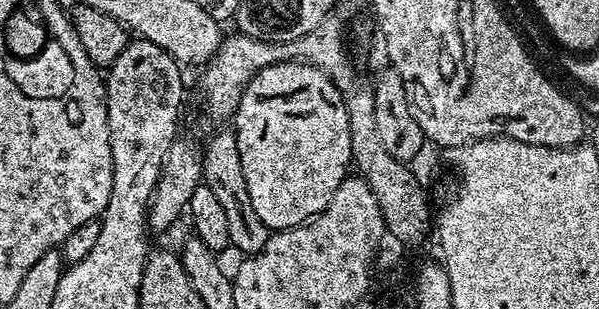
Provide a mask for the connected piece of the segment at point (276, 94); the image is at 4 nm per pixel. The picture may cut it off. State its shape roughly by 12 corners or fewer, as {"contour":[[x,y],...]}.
{"contour":[[313,64],[259,70],[231,123],[271,230],[350,171],[345,101]]}

